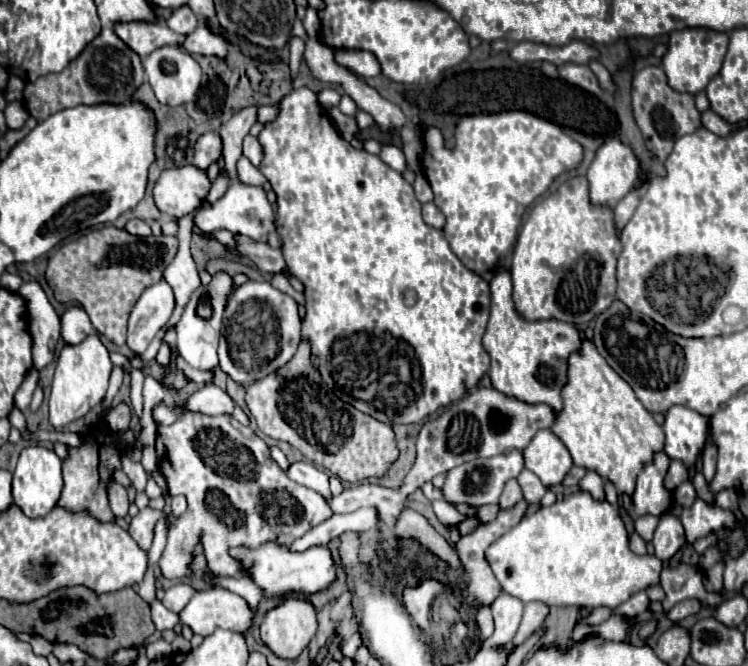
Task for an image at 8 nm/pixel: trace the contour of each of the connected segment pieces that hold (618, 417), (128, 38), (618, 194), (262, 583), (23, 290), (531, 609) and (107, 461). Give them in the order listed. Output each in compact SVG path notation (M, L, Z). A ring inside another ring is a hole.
M582 340L582 346L568 358L562 400L564 408L554 412L556 422L550 430L566 444L574 464L594 470L614 482L618 494L632 494L636 470L648 462L654 452L664 448L664 432L636 398L628 382L598 354L592 340Z
M116 22L114 32L130 50L140 58L146 58L162 44L184 44L184 36L172 36L172 30L162 24L164 22Z
M610 136L596 150L596 156L594 156L594 160L588 168L586 178L590 182L590 200L592 200L592 204L608 204L608 206L614 208L616 202L620 198L624 198L636 186L636 182L640 178L640 160L636 158L636 154L632 152L630 146L620 142L620 138L616 138L616 136Z
M264 544L258 550L248 550L248 548L234 548L230 550L234 558L242 562L246 570L250 570L252 580L264 590L266 596L284 596L290 592L298 594L312 594L318 590L324 590L332 584L334 580L334 562L330 558L330 552L324 546L314 546L306 552L288 552L286 546L278 544Z
M26 282L20 286L18 294L28 302L28 330L32 334L32 362L36 370L44 370L56 354L56 344L60 340L60 318L52 304L48 302L42 286Z
M528 602L528 604L524 604L524 616L522 616L522 624L520 624L520 628L518 628L518 634L514 636L514 640L512 642L508 642L508 644L504 644L504 646L498 646L500 650L514 650L518 644L522 644L530 634L534 634L536 632L536 628L544 622L544 618L546 618L546 614L548 614L548 606L544 606L542 602Z
M118 404L116 408L110 410L110 414L106 416L106 422L108 422L106 428L98 428L88 438L84 438L82 448L68 448L70 456L62 464L64 490L58 502L60 506L74 510L74 512L88 510L92 516L96 516L102 522L114 520L114 514L110 512L110 506L108 506L106 488L112 480L112 472L120 468L122 446L118 444L118 440L120 440L120 432L126 430L130 424L130 408L126 404Z

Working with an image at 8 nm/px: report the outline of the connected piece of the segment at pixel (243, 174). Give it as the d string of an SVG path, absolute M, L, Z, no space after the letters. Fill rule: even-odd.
M240 156L238 164L236 164L236 170L238 170L238 178L240 178L240 182L244 182L244 184L262 186L262 184L268 182L268 180L264 178L264 174L262 174L258 168L254 168L254 166L248 162L248 158L244 158L244 156Z

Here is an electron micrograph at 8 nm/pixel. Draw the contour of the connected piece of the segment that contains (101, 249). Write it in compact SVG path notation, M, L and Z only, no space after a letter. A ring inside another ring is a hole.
M104 226L92 230L70 244L64 244L48 262L46 278L56 300L82 306L98 334L112 340L116 346L126 342L128 316L142 290L162 278L164 268L172 262L178 250L176 236L132 236L126 230Z

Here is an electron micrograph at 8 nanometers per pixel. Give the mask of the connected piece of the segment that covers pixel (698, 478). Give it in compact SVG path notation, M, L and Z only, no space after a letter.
M694 472L692 474L692 484L694 484L694 488L696 488L696 492L698 492L698 496L702 500L706 500L706 502L712 502L714 500L714 494L708 490L708 484L706 484L702 472Z

